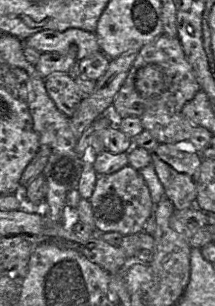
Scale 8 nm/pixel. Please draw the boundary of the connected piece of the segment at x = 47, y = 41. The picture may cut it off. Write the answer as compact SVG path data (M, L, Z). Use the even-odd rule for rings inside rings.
M77 28L62 32L44 30L33 34L23 42L40 53L75 56L77 62L100 51L96 33Z

